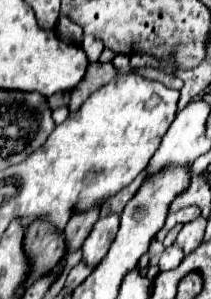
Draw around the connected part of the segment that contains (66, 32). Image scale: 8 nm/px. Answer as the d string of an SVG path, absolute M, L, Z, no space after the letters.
M60 16L58 22L56 22L56 34L66 40L66 42L74 42L74 44L80 44L82 40L82 28L74 22L70 22L70 18L64 18Z

